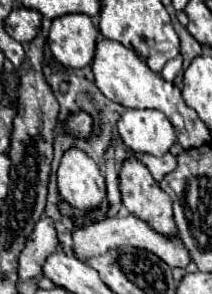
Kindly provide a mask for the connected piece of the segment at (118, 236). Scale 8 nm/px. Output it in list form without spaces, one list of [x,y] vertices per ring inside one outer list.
[[[124,205],[120,208],[118,214],[113,218],[103,217],[99,221],[93,221],[89,225],[79,225],[75,223],[71,229],[73,235],[73,255],[81,261],[87,261],[91,257],[103,255],[109,249],[119,249],[119,247],[139,247],[139,249],[147,249],[151,253],[155,253],[157,257],[161,257],[169,267],[187,267],[191,263],[191,257],[187,253],[187,249],[183,247],[183,243],[175,237],[165,237],[157,231],[153,231],[145,221],[141,221],[139,217],[133,217],[132,214],[123,211]]]

